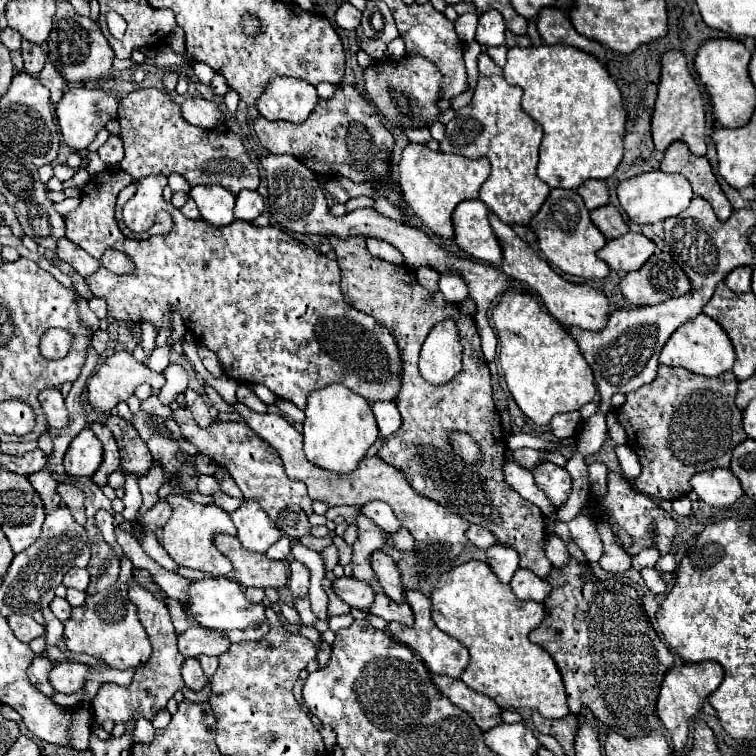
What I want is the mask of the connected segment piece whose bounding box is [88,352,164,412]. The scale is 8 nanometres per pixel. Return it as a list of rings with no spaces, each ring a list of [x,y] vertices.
[[[116,352],[110,356],[88,384],[88,402],[100,410],[110,412],[118,402],[128,400],[140,384],[150,384],[152,392],[164,384],[164,376],[138,362],[130,352]]]

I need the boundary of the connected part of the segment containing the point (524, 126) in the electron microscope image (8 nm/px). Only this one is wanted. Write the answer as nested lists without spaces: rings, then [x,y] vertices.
[[[480,54],[474,98],[446,124],[446,136],[440,142],[440,152],[462,154],[466,158],[486,156],[490,160],[492,172],[480,188],[480,200],[506,224],[528,224],[550,192],[550,186],[536,176],[542,130],[522,110],[520,102],[522,90],[504,80],[502,68],[488,54]]]

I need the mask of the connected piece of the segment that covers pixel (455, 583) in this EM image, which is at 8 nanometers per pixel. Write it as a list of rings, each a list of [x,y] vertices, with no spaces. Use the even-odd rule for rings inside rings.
[[[470,560],[442,574],[432,592],[434,624],[448,636],[460,640],[470,652],[470,664],[462,674],[462,682],[474,692],[490,696],[500,708],[530,708],[530,710],[538,710],[548,720],[560,720],[568,716],[566,690],[562,684],[560,670],[544,648],[528,640],[528,634],[536,630],[536,626],[544,620],[544,616],[546,610],[542,602],[520,602],[512,594],[510,584],[500,582],[496,574],[492,574],[492,568],[480,560]]]

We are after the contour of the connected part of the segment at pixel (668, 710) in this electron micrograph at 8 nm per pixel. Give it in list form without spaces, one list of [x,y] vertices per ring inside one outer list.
[[[698,662],[698,664],[684,664],[680,668],[670,668],[662,688],[660,688],[660,696],[658,696],[658,706],[656,706],[656,714],[662,720],[662,724],[666,726],[666,730],[672,736],[674,742],[674,750],[682,752],[688,740],[688,724],[690,720],[700,712],[702,704],[706,702],[706,698],[720,686],[724,678],[724,670],[718,662]]]

